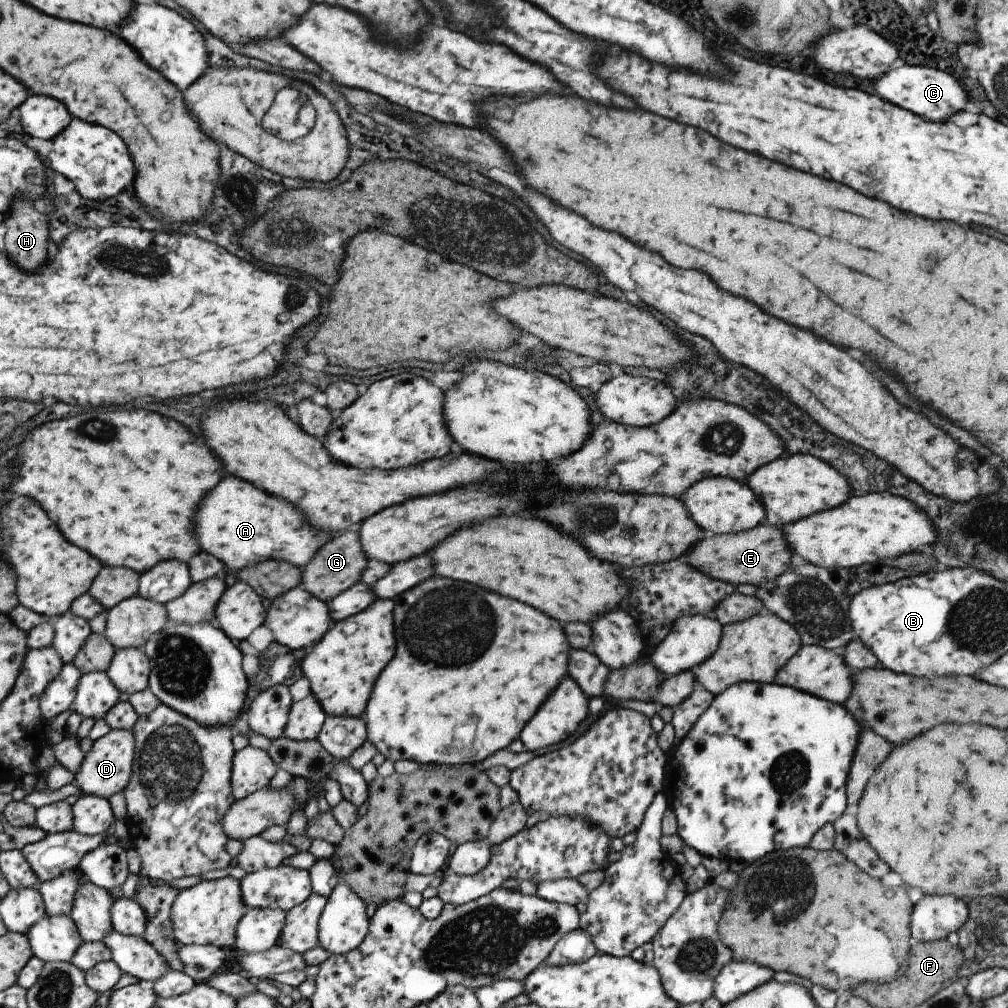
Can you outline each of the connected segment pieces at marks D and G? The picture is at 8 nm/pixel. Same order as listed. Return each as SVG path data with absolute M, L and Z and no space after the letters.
M111 729L105 736L94 740L90 750L84 754L79 770L74 774L74 785L82 795L95 795L106 799L122 792L129 782L134 752L134 738L130 730Z
M343 531L336 533L329 542L325 542L317 552L313 560L306 564L301 573L301 587L311 596L326 603L328 600L335 598L350 586L357 583L361 572L366 567L367 558L361 550L359 534L357 531Z

